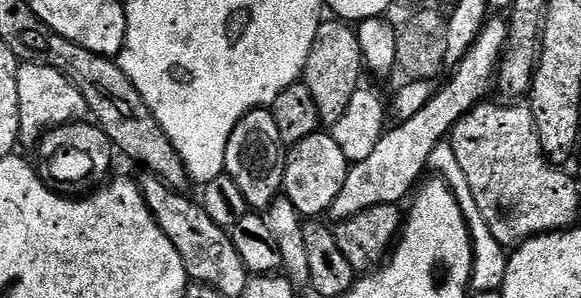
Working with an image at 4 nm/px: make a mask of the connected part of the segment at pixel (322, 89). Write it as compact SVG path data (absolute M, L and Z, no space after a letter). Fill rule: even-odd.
M344 20L322 21L315 32L315 44L307 56L303 81L311 88L311 96L315 96L315 108L319 108L319 116L326 127L333 127L343 120L347 108L351 104L351 96L362 85L363 63L361 49L357 39L357 31Z

